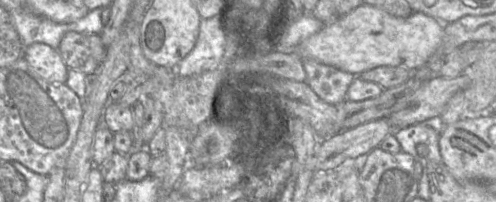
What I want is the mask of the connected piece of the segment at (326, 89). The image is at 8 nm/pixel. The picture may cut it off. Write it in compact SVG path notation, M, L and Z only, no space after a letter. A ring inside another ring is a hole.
M303 58L303 66L306 83L319 98L335 106L346 100L347 90L355 75L311 58Z

